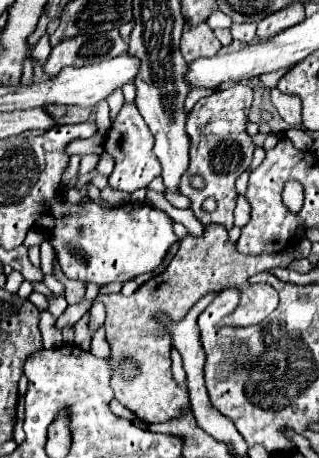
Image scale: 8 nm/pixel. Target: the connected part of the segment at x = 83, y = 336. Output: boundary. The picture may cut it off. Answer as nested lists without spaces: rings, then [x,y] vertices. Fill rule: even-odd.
[[[86,313],[77,324],[73,325],[74,329],[74,346],[79,346],[83,350],[89,350],[91,336],[88,330],[89,315]]]

